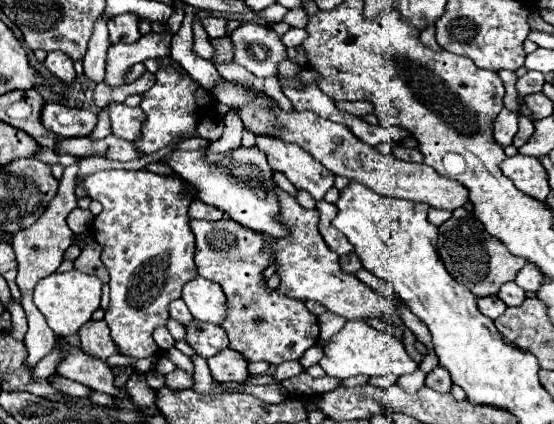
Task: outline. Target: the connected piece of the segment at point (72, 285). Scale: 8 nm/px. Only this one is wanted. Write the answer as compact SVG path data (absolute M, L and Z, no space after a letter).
M77 270L69 272L53 272L51 276L39 280L33 292L33 304L39 308L39 312L45 316L49 328L57 336L69 336L75 334L85 322L91 320L91 314L99 308L101 300L101 286L103 282L97 276L89 276Z

